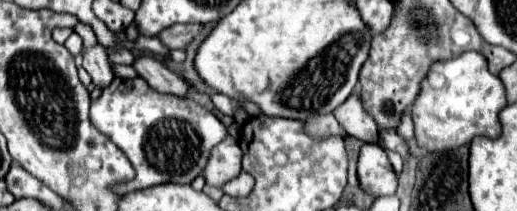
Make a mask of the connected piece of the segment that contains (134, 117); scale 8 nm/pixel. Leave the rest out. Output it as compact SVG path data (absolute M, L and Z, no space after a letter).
M139 76L133 80L115 78L111 86L91 102L91 120L127 154L135 168L135 180L121 184L117 188L119 194L165 182L191 184L203 172L211 148L227 136L227 128L205 106L191 98L161 94Z

